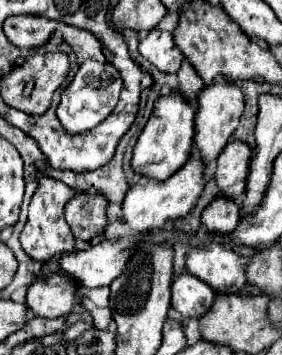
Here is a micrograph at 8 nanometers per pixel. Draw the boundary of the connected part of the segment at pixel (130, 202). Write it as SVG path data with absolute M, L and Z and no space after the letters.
M194 146L192 154L188 158L188 164L184 164L184 168L180 168L180 172L176 172L176 176L170 176L168 180L144 180L144 178L140 178L128 190L128 194L124 198L124 204L122 204L124 220L136 232L144 232L144 230L152 230L152 228L162 228L168 220L176 220L176 218L186 216L196 206L196 202L206 186L204 170L206 170L206 164L200 160L200 154Z

